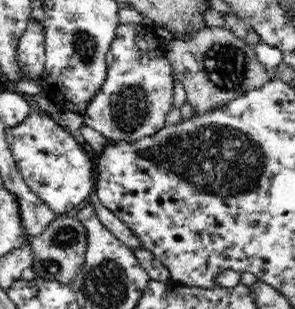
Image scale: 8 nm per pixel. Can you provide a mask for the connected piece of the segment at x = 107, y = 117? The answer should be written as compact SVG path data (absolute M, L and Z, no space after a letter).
M128 24L115 29L116 33L106 54L107 77L100 93L88 105L83 121L102 134L108 141L134 143L150 137L165 127L165 121L174 108L175 76L166 59L168 45L158 37L154 27Z

